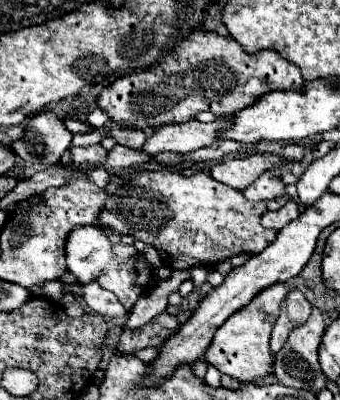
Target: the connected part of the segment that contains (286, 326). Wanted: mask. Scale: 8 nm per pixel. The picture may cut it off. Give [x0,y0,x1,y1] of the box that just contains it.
[271,289,311,357]

